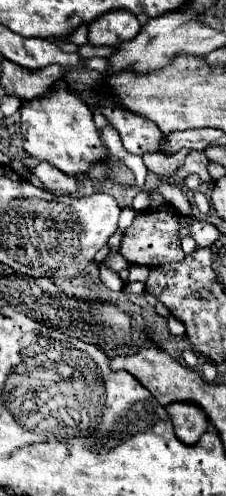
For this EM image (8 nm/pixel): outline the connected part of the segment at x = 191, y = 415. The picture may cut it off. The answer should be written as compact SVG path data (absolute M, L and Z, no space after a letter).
M172 402L166 406L166 410L174 424L174 432L178 440L182 440L184 444L196 444L198 438L208 428L208 418L198 404Z

